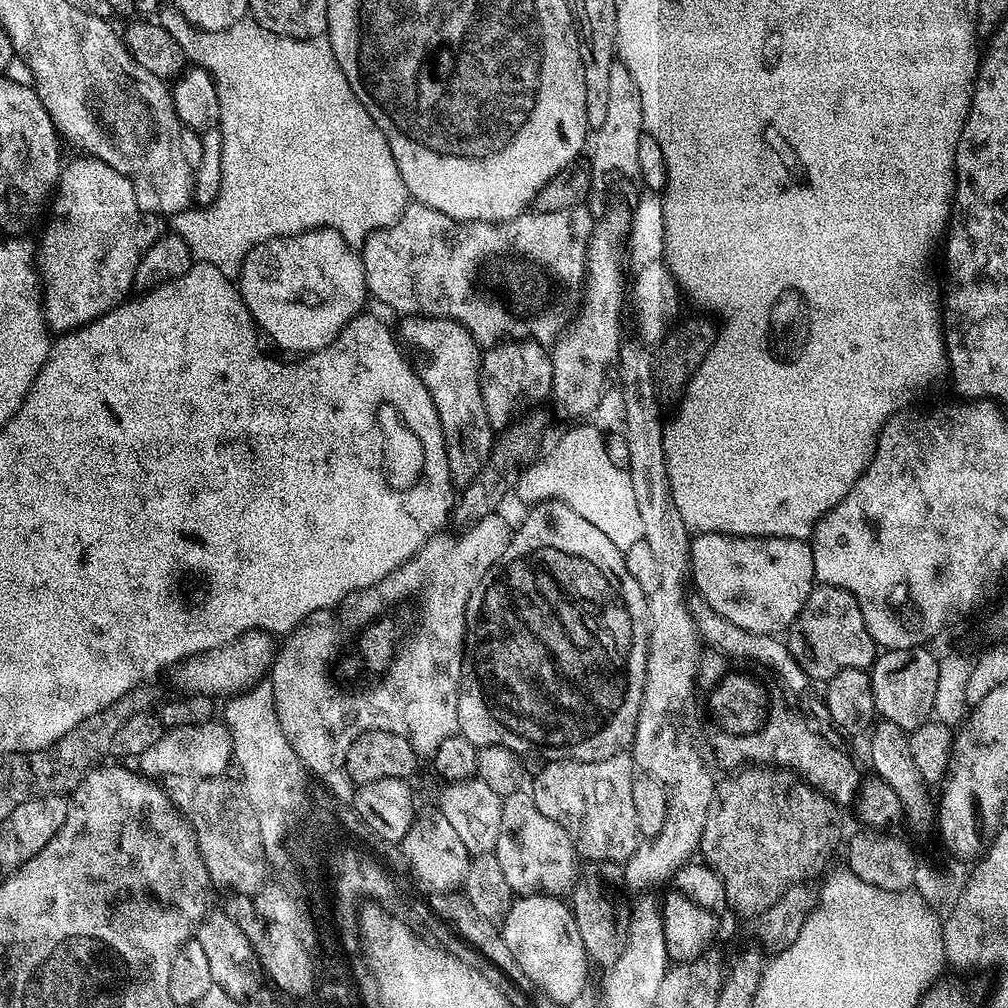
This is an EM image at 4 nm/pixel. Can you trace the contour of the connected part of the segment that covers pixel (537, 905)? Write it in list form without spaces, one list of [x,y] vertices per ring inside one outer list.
[[[539,894],[513,899],[512,909],[502,921],[502,931],[506,947],[514,953],[514,959],[518,961],[518,966],[522,966],[522,974],[526,974],[531,987],[541,988],[556,1004],[572,1004],[583,994],[584,987],[588,984],[590,961],[586,946],[582,946],[582,934],[578,934],[572,909],[563,899]]]

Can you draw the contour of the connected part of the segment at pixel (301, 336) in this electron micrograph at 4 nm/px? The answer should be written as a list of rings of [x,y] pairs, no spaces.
[[[314,228],[297,236],[279,236],[254,245],[240,268],[238,287],[257,329],[278,347],[296,352],[292,354],[316,352],[333,344],[341,330],[361,315],[360,307],[370,296],[361,253],[333,228]]]

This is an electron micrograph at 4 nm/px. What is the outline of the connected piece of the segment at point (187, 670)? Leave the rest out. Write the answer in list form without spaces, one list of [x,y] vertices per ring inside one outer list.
[[[253,630],[244,632],[235,640],[228,640],[217,648],[191,653],[187,659],[171,669],[172,680],[180,690],[193,696],[232,698],[252,689],[269,675],[278,651],[278,644],[272,639],[274,636],[271,631]]]

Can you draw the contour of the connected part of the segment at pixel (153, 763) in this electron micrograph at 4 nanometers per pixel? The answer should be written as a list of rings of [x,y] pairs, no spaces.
[[[215,719],[206,721],[198,726],[175,726],[161,731],[158,742],[154,742],[154,746],[150,746],[143,754],[138,757],[138,768],[143,775],[149,778],[161,778],[160,776],[192,776],[191,778],[199,778],[201,776],[222,776],[229,770],[229,766],[233,763],[232,738],[228,729],[228,725],[224,722],[218,722]]]

